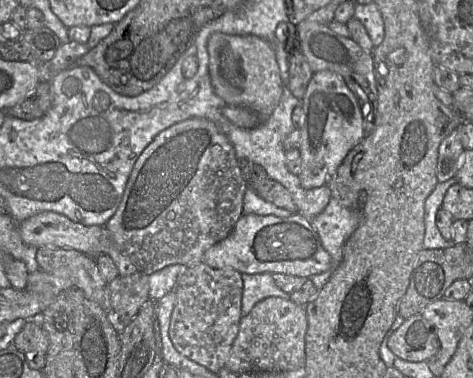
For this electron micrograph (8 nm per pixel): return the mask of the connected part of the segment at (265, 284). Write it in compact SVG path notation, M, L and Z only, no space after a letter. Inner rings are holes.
M241 273L241 276L243 280L243 294L241 302L242 316L248 314L256 303L264 300L265 298L289 298L289 294L281 290L276 285L272 274Z

